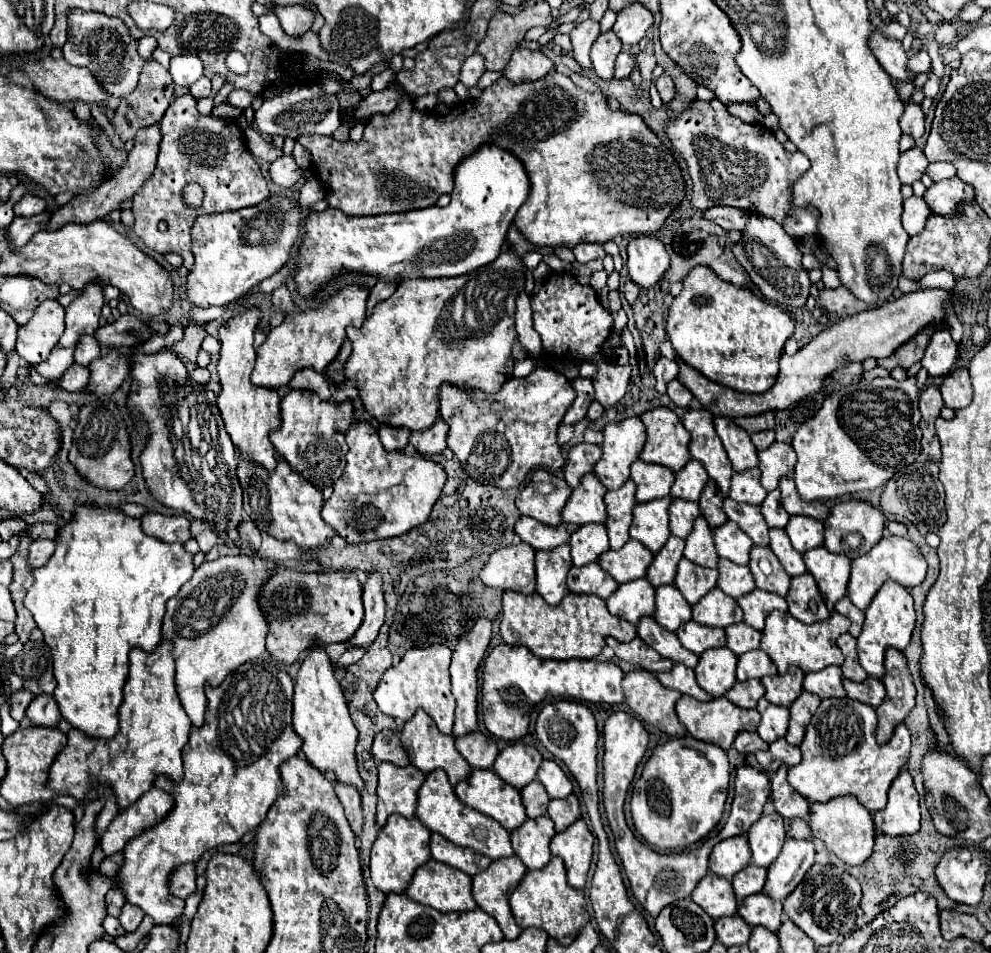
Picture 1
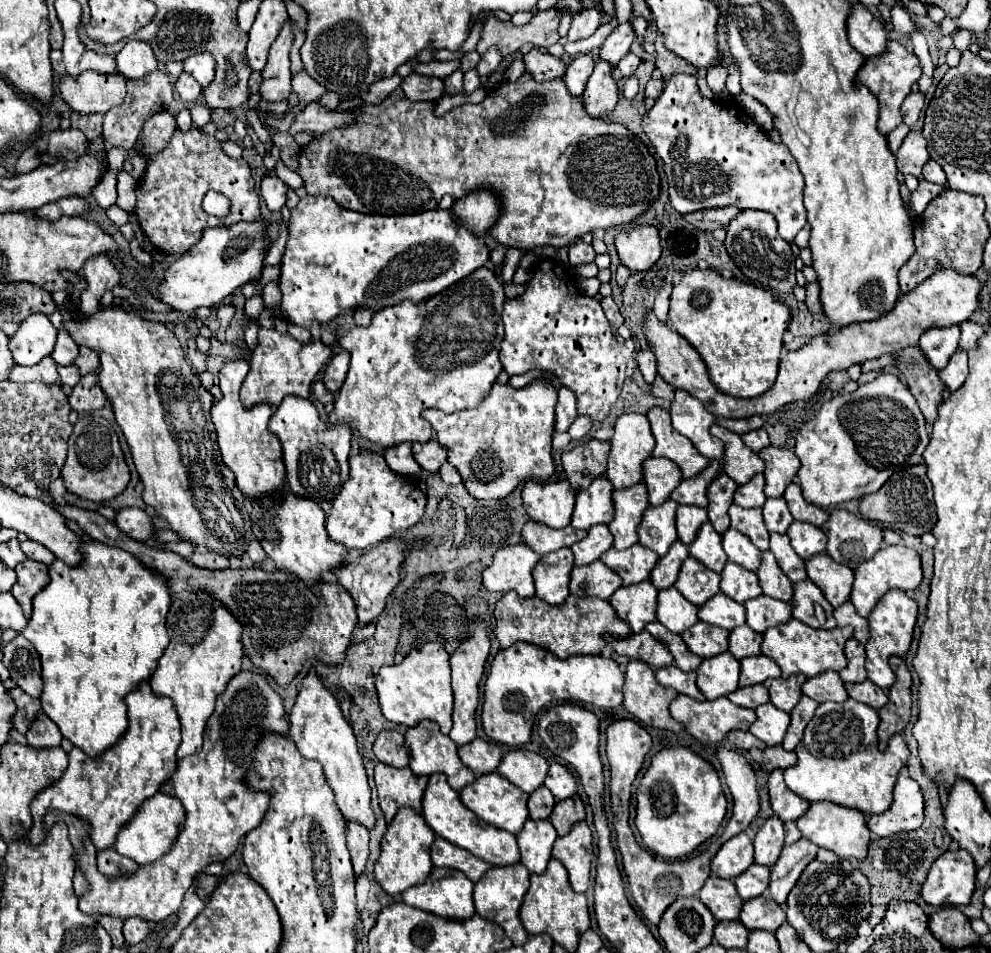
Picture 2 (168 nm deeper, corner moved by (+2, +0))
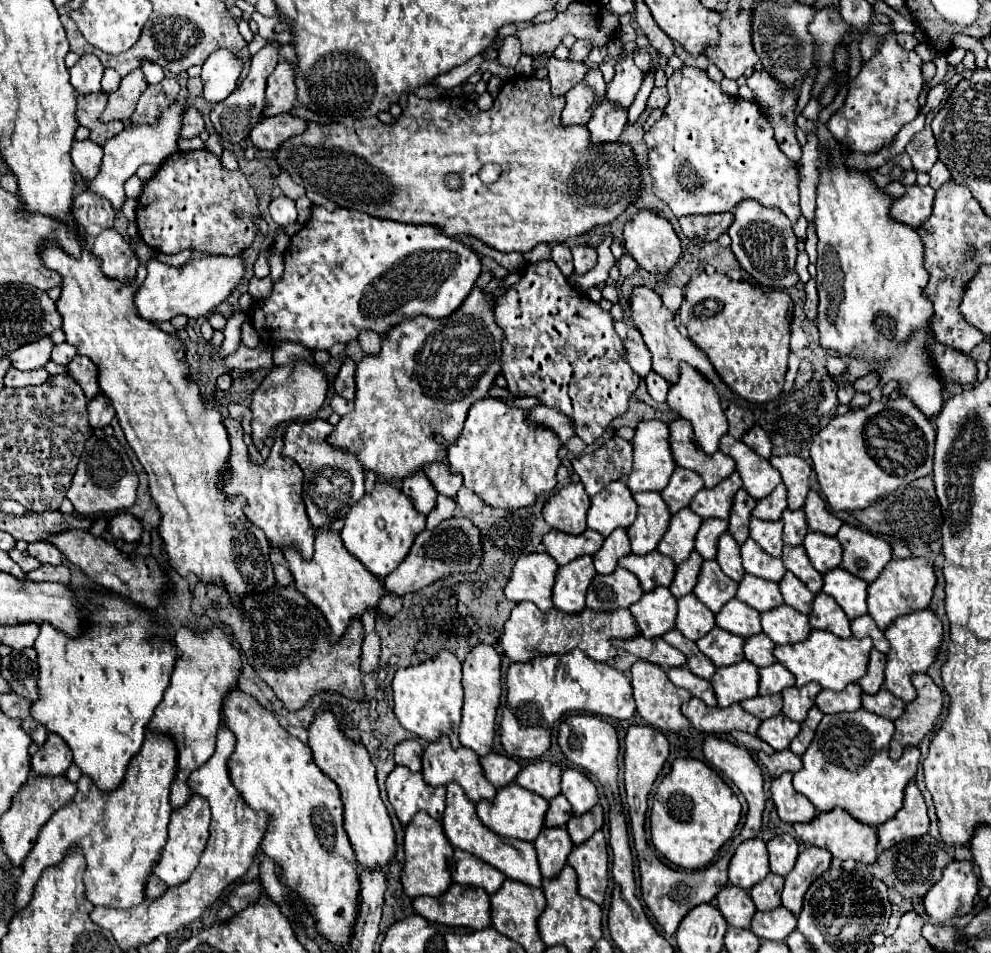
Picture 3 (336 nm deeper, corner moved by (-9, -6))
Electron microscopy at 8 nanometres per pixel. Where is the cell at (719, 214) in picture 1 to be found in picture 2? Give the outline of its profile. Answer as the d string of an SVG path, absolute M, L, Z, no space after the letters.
M726 206L726 208L708 208L708 210L698 210L698 212L690 212L684 216L686 222L690 222L692 226L696 226L698 230L704 232L714 232L716 228L726 228L728 222L738 214L738 208Z

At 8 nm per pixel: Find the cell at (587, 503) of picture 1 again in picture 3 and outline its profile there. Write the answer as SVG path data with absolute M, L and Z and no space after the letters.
M611 482L591 498L587 528L599 532L601 536L609 536L615 528L629 528L635 514L637 504L631 490L623 482Z

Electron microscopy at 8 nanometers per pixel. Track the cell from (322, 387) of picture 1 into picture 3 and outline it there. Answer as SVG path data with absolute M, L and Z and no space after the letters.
M333 396L331 398L331 408L333 408L333 412L337 412L339 416L345 416L347 412L351 412L351 408L353 408L353 402L349 402L349 400L345 400L343 396Z

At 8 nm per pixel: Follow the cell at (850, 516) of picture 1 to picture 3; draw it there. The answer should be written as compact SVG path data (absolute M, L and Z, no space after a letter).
M843 524L837 532L837 540L843 546L841 566L865 582L873 582L891 560L891 546L881 536L857 526Z

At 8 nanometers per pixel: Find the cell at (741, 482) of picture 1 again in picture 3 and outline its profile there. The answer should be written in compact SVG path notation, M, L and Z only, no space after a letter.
M779 484L767 498L757 500L753 516L761 520L779 520L781 512L787 508L787 490L785 484Z

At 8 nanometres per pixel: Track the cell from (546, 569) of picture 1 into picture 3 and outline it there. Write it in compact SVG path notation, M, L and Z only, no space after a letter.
M579 556L569 564L559 566L553 586L553 606L563 612L581 612L593 576L595 568L591 556Z

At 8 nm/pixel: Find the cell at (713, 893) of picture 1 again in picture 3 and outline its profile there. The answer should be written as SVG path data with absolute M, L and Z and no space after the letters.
M723 886L715 898L715 906L721 910L723 918L737 928L749 928L751 916L755 914L755 904L747 890L737 886Z

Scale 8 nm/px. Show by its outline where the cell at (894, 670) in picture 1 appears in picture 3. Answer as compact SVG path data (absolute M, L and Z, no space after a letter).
M913 674L911 682L917 698L905 706L905 712L895 720L895 734L891 738L891 758L899 758L905 746L917 746L933 728L943 708L941 688L927 674Z

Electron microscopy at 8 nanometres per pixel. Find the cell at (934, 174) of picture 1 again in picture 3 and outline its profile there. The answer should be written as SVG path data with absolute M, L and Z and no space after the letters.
M937 162L931 170L929 170L929 176L931 176L931 182L929 182L929 186L931 188L941 188L945 182L949 182L951 180L951 174L949 174L949 170L947 170L947 166L943 166L941 162Z

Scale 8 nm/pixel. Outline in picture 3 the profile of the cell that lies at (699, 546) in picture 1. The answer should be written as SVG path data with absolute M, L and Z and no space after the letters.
M721 534L719 544L717 544L717 558L715 558L721 566L721 570L733 578L735 582L739 582L745 574L743 566L741 566L741 556L739 556L739 544L733 540L731 534Z

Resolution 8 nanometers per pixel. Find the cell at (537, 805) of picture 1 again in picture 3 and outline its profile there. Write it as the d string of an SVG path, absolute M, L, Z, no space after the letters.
M559 794L559 796L555 796L555 798L549 802L549 810L547 810L547 814L545 814L545 826L547 826L547 828L565 826L571 816L573 816L571 804L567 802L567 798L565 798L563 794Z

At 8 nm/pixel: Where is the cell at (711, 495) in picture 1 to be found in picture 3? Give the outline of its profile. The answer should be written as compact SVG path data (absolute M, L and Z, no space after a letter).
M739 488L733 496L733 506L731 506L731 516L729 516L729 534L735 538L737 544L743 544L749 538L749 518L751 518L751 508L755 506L755 498L751 498L743 488Z

